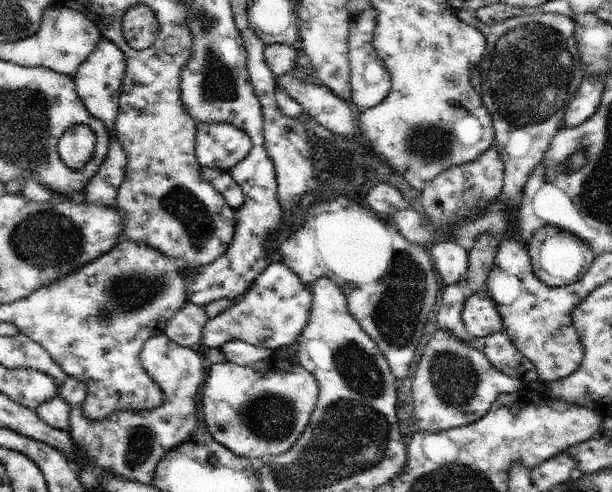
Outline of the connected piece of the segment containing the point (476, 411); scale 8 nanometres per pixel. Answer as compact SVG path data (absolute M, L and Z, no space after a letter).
M436 331L421 356L412 380L414 424L420 431L428 433L474 424L488 414L500 394L518 392L523 386L522 380L496 370L482 352L458 340L452 332Z

